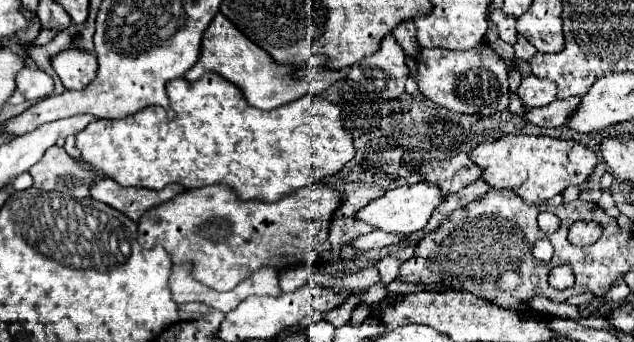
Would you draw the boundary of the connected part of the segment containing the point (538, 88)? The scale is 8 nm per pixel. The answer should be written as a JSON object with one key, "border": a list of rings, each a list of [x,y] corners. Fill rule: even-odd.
{"border":[[[528,76],[522,80],[518,88],[518,96],[528,108],[546,106],[556,98],[556,84],[548,80],[540,80],[536,76]]]}

